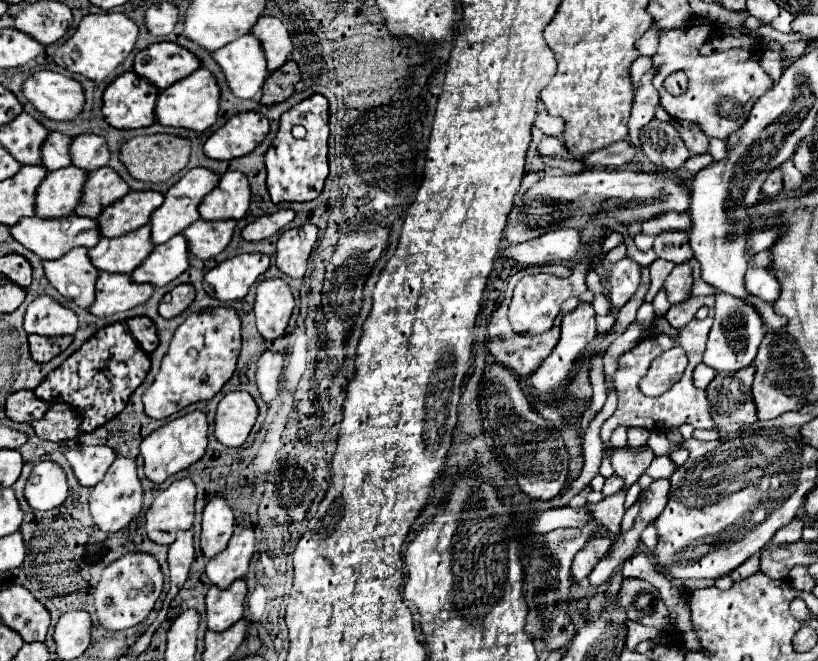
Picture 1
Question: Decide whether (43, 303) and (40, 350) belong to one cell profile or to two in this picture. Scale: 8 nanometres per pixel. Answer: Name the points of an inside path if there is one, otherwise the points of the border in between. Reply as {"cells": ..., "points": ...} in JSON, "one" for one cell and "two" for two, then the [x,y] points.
{"cells":"two","points":[[28,335],[39,335],[46,337],[74,335]]}

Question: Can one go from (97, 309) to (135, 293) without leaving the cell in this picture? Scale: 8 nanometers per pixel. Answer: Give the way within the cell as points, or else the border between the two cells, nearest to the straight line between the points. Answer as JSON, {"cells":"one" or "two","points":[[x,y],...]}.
{"cells":"one","points":[[116,298]]}

